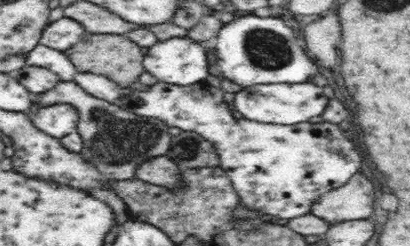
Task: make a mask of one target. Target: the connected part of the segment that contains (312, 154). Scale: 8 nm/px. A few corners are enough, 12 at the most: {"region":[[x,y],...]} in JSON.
{"region":[[74,80],[210,141],[252,210],[289,220],[360,172],[336,124],[236,119],[222,89]]}

